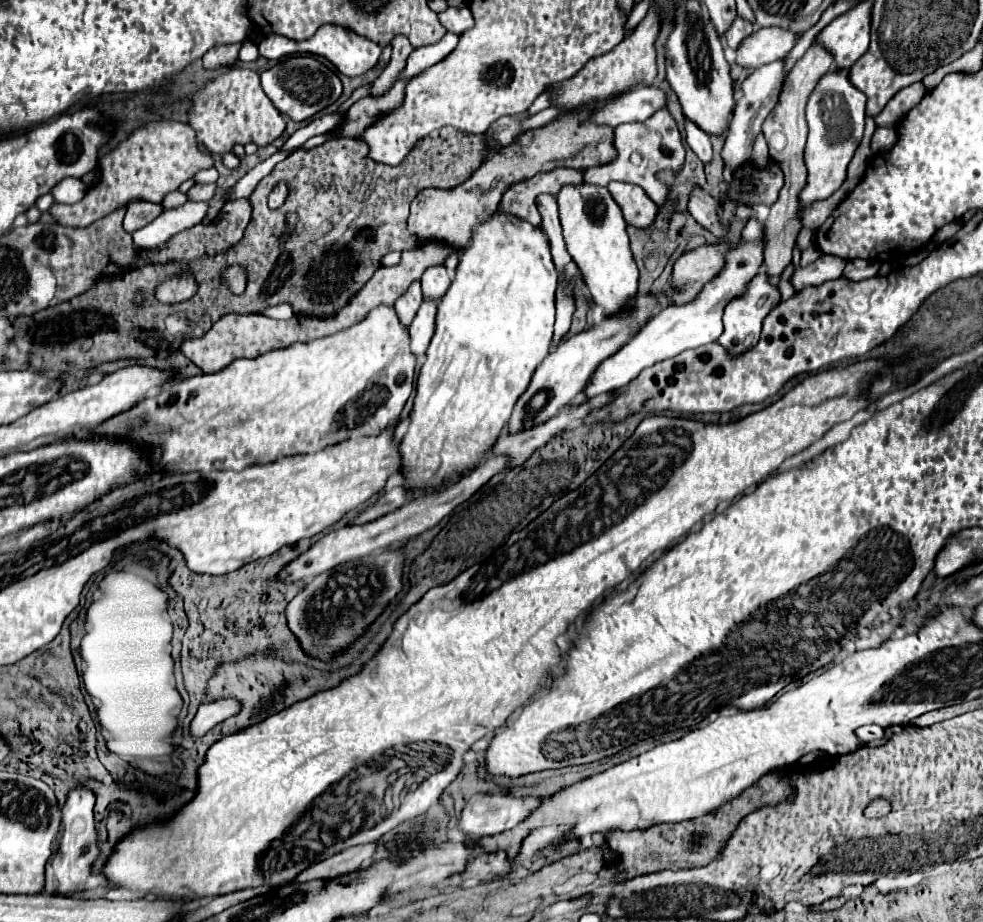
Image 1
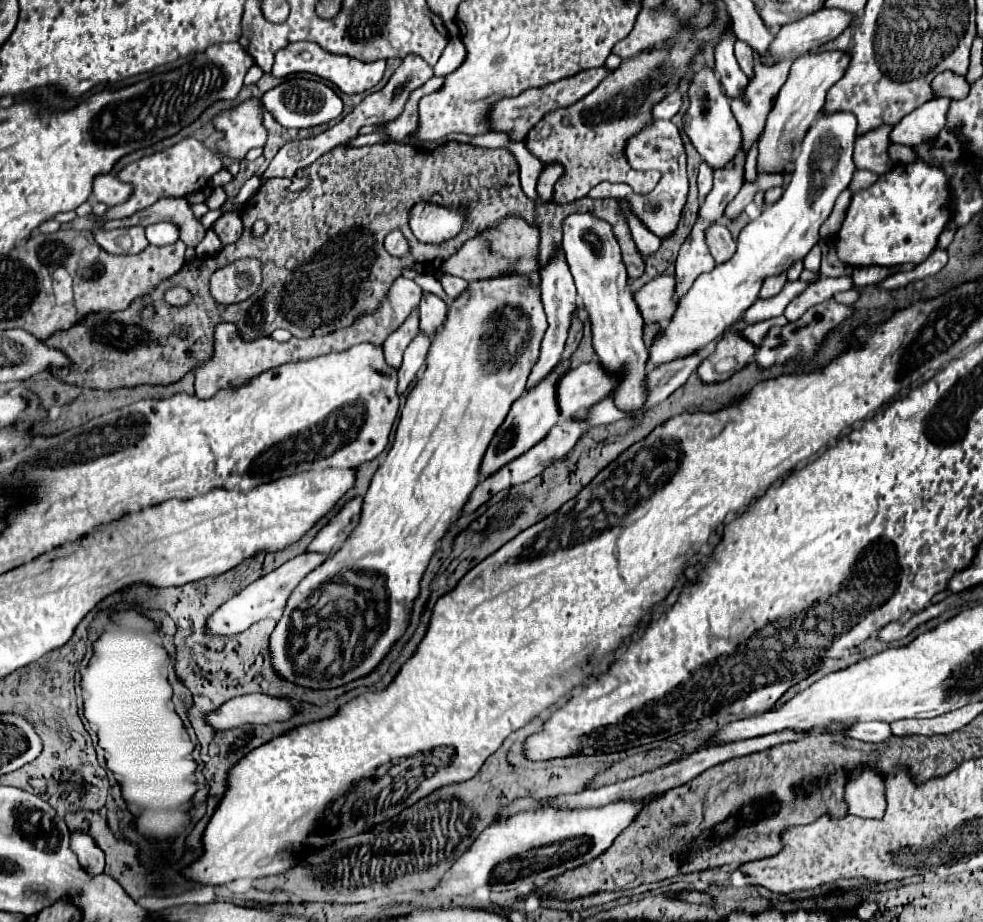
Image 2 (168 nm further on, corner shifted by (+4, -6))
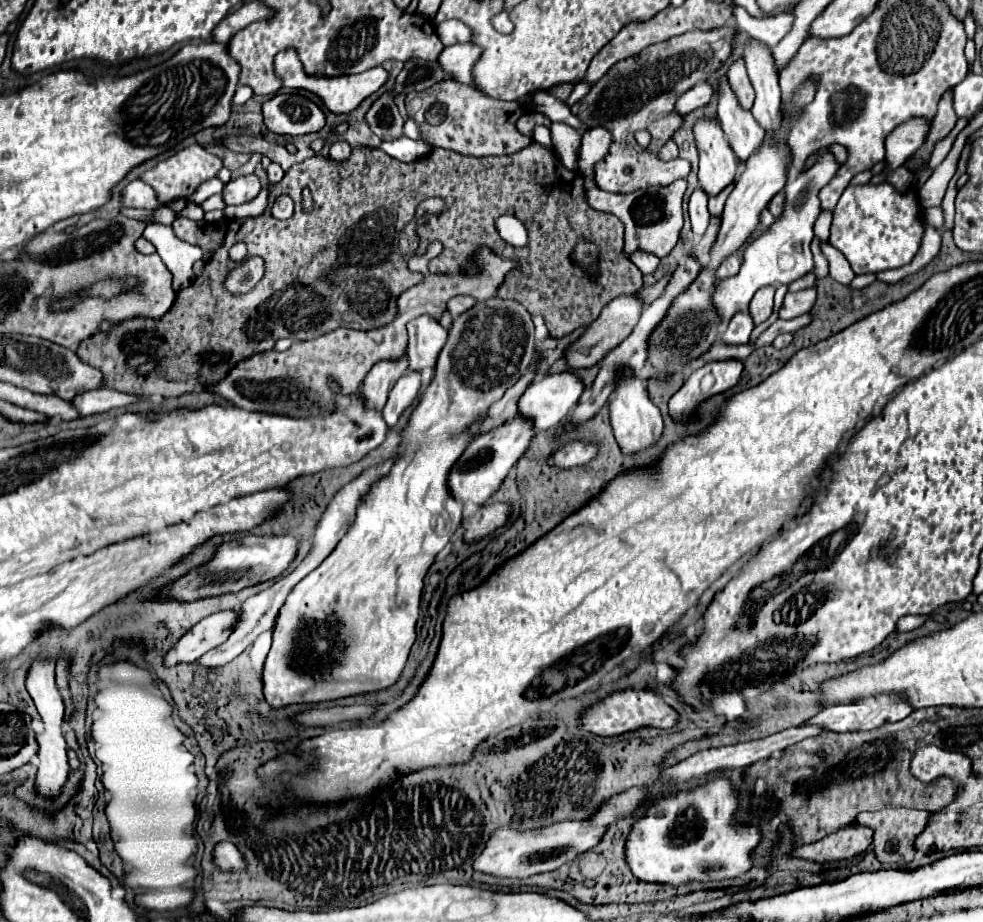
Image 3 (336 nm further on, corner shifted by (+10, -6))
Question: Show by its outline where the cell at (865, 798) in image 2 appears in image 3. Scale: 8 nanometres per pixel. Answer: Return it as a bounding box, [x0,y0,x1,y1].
[856,807,928,865]

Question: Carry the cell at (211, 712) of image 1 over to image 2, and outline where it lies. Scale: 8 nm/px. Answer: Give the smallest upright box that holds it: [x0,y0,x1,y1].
[206,695,292,731]

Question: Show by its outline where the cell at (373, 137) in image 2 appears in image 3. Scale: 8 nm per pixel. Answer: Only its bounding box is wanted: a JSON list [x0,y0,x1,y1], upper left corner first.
[380,137,428,163]

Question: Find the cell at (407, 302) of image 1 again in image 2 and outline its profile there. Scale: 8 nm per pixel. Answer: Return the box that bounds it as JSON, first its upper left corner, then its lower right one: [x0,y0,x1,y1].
[384,309,420,367]

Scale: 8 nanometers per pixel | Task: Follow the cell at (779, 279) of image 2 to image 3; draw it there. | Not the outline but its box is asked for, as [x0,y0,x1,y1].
[750,287,774,325]

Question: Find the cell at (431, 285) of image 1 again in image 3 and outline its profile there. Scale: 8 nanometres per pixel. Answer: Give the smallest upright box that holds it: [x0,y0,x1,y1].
[408,315,448,371]

